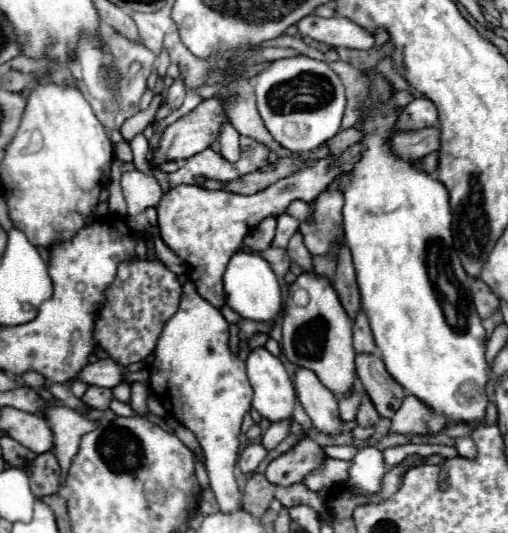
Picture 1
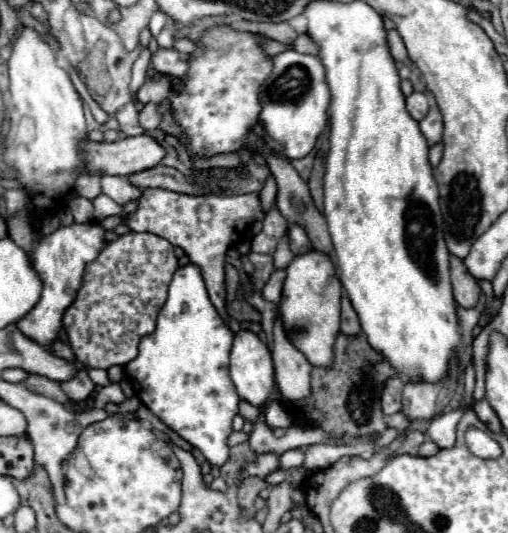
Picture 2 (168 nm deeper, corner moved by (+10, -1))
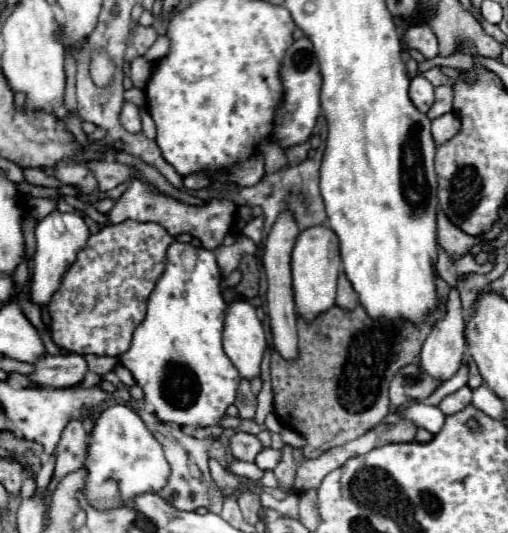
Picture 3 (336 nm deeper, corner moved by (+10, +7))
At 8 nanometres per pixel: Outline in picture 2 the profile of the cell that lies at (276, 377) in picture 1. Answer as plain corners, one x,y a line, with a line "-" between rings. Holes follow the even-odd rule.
241,330
235,336
229,374
243,400
257,408
269,402
275,388
273,360
269,348
253,332

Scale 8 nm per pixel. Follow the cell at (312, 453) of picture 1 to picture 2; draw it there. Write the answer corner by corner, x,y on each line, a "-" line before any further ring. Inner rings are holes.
259,454
257,460
253,460
245,470
249,476
265,478
271,472
275,472
277,468
279,468
279,456
277,454

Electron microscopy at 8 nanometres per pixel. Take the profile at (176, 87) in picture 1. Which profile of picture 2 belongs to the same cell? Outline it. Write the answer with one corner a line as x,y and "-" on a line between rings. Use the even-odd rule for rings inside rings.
149,102
145,104
145,108
141,110
139,114
139,122
145,130
153,130
161,124
163,120
163,114
161,114
161,104
155,104
155,102

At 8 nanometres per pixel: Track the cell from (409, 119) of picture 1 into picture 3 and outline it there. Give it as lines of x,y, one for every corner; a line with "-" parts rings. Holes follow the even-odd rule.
425,76
411,78
409,96
411,96
411,102
415,104
415,108
419,112
427,112
433,106
433,102
435,102
435,94
433,92
435,92
435,88

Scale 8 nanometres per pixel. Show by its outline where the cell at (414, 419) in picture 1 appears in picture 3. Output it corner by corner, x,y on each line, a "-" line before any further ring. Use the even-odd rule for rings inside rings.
451,288
445,316
433,324
431,334
423,342
423,350
419,354
421,368
439,380
451,378
463,364
463,352
467,348
463,330
465,320
459,292

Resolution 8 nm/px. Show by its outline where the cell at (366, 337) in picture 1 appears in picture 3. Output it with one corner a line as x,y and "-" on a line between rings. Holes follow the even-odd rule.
343,272
339,274
339,280
337,280
337,300
335,302
337,302
337,306
347,308
347,310
355,308
355,304
357,304
357,294
355,294
349,278

